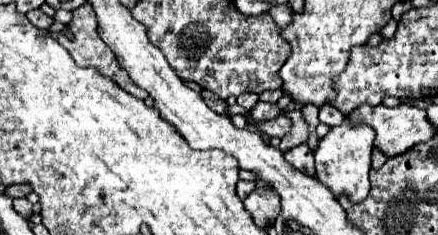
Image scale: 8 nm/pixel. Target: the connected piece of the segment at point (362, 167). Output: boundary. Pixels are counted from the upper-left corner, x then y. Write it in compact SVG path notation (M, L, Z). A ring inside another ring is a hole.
M348 119L340 127L332 127L330 133L320 139L318 149L314 153L316 157L316 179L322 181L328 189L332 189L332 195L348 197L348 201L358 203L368 197L370 191L370 153L372 153L372 141L374 131L368 125L352 125Z

